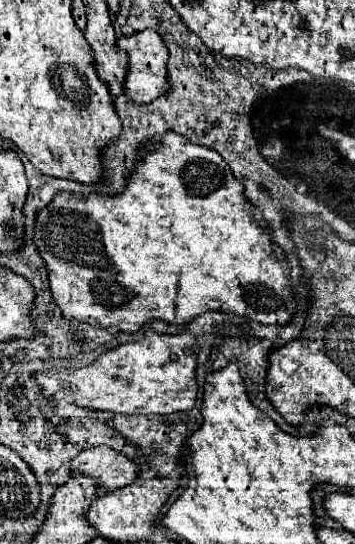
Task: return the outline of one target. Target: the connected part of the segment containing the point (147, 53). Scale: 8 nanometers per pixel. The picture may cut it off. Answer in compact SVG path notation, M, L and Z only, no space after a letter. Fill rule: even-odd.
M146 29L146 31L130 35L130 37L120 37L118 45L130 55L130 73L124 83L124 93L128 97L132 97L138 105L148 105L154 99L158 99L160 95L170 91L170 87L168 87L168 57L170 57L170 53L168 53L166 43L162 41L162 37L156 31Z

